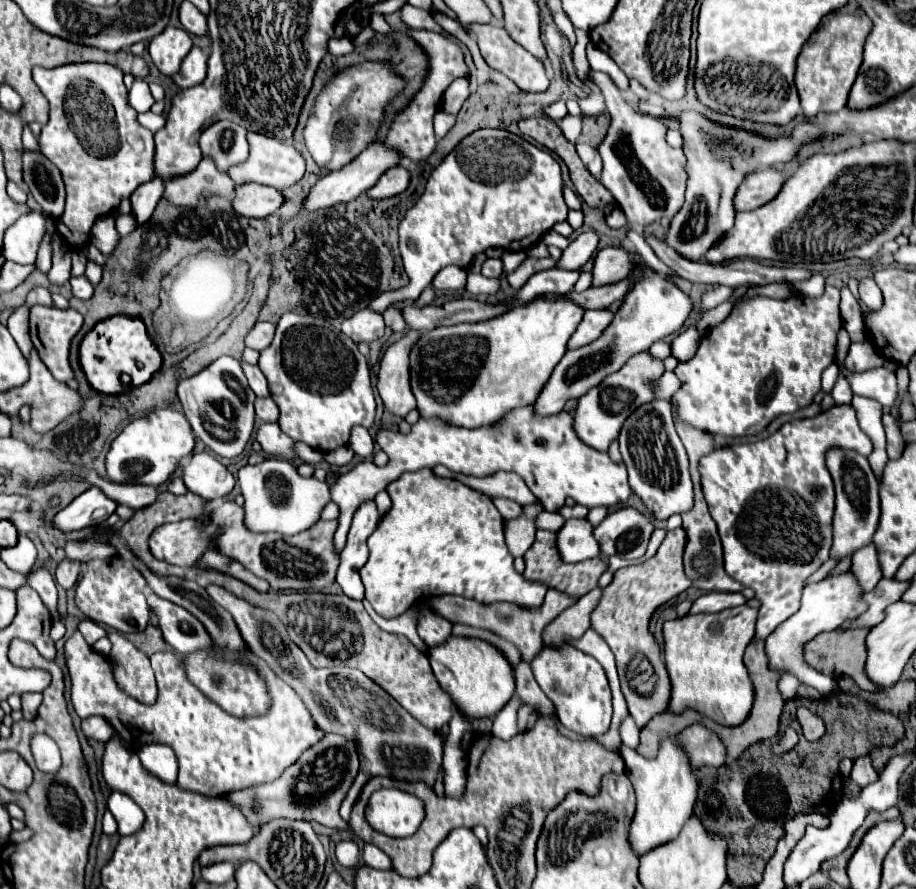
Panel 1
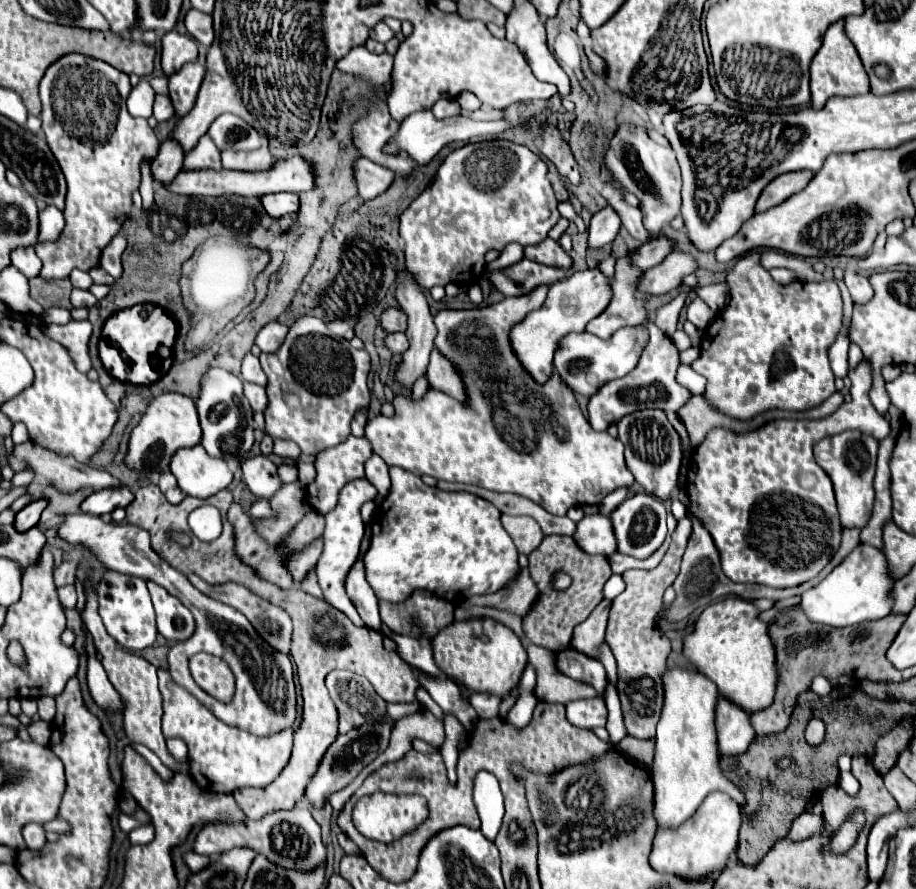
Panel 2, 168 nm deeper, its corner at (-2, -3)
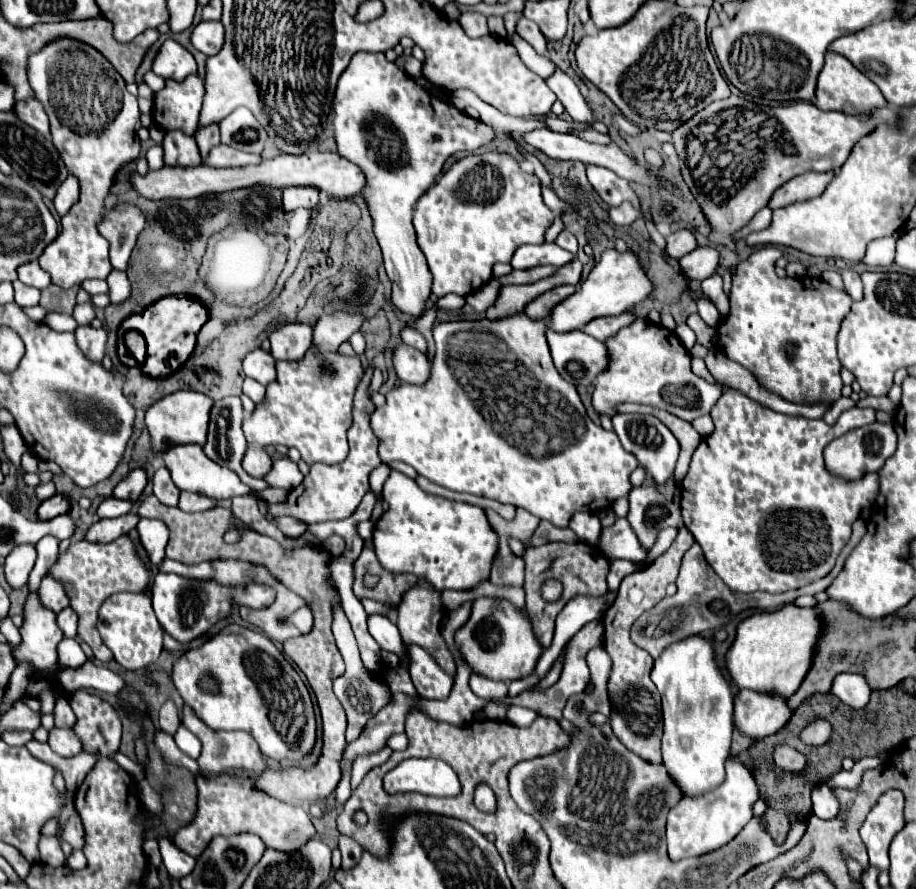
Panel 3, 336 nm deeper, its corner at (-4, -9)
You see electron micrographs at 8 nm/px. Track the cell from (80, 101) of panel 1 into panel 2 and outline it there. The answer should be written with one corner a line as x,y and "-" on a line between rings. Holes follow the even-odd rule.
68,53
56,59
44,73
40,83
40,99
42,99
42,129
46,133
46,141
68,181
68,195
64,217
66,225
56,241
46,241
36,245
36,253
42,259
44,267
40,277
44,279
64,279
72,269
90,271
100,267
102,249
112,241
114,235
120,233
122,223
132,213
132,193
140,187
140,163
142,159
152,159
158,153
158,139
146,119
132,117
126,109
126,99
130,95
128,75
114,69
112,65
80,55

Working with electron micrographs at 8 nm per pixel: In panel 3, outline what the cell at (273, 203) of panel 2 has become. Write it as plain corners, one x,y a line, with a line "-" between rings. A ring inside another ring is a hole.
286,187
282,193
282,209
294,211
298,207
304,207
308,211
318,207
318,189
314,187

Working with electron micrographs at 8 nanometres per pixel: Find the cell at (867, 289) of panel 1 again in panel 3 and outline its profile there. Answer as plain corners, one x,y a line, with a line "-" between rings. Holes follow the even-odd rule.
840,271
842,273
842,279
844,279
844,287
846,287
846,293
854,299
854,301
860,301
864,297
862,293
862,281
860,281
860,275
854,273
854,271

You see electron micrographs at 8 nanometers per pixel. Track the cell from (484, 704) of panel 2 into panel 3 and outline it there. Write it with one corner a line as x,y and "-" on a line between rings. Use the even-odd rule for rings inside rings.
472,673
470,677
470,687
474,691
474,695
478,695
480,699
502,699
506,693
508,693
508,685
506,683
500,683
500,681
490,681
490,679
484,679
476,673

